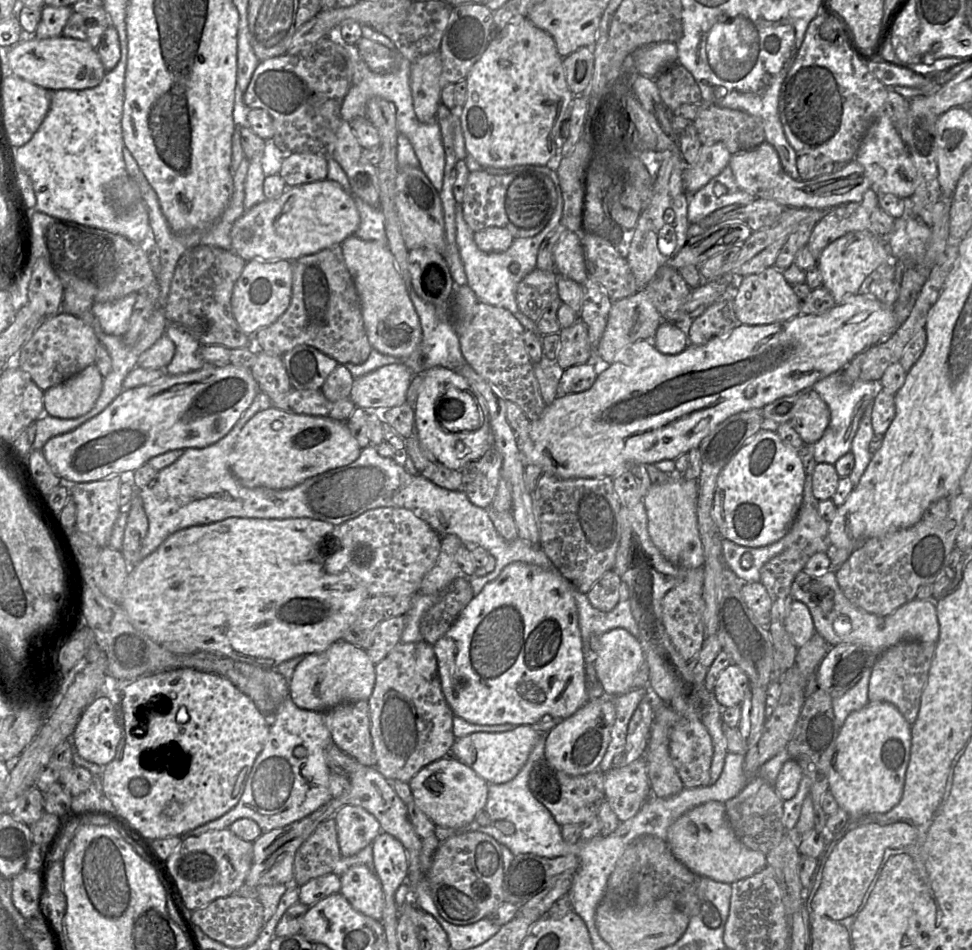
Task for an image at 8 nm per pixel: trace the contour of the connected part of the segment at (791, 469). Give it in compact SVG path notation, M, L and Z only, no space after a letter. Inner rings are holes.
M760 430L721 470L713 499L712 519L723 538L743 547L759 548L782 539L795 521L803 500L805 473L798 450L784 444L775 432Z

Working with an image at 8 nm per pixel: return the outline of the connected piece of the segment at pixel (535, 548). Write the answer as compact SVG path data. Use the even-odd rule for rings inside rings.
M259 393L226 436L205 448L185 449L174 463L158 471L147 486L136 491L141 497L148 519L148 531L140 551L140 561L179 530L208 525L230 517L310 518L338 526L368 510L392 507L411 510L441 536L456 535L464 545L474 543L495 558L496 565L491 573L471 579L474 596L513 562L524 562L549 571L558 571L540 545L522 538L504 540L496 531L487 510L472 504L463 491L447 490L420 474L408 474L399 460L380 456L371 444L362 449L360 456L351 464L326 471L289 489L276 490L243 485L230 470L229 455L244 425L256 413L269 407L269 399Z

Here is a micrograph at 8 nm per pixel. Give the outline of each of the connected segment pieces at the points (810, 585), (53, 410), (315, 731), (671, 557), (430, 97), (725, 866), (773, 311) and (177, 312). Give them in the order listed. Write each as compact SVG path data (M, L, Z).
M805 570L799 572L792 583L791 594L794 600L800 601L808 607L816 632L831 647L845 643L859 644L881 654L904 640L936 644L939 638L937 601L914 598L891 614L885 616L871 614L846 598L833 570L828 570L820 576L808 574Z
M95 363L44 391L44 410L52 417L73 419L94 406L102 389L103 377Z
M288 695L275 714L268 716L268 718L271 726L266 743L252 766L244 792L238 803L220 818L179 836L182 837L182 840L189 836L199 836L208 831L229 828L232 823L240 818L253 819L263 833L270 832L309 816L332 799L330 792L330 775L332 772L326 763L325 754L328 747L334 743L324 723L323 713L297 707Z
M682 475L660 485L651 485L643 503L651 541L663 557L677 568L695 569L704 566L703 546L698 531L698 484Z
M439 51L421 56L410 65L413 107L421 123L436 118L436 112L441 103L441 73L442 61Z
M709 801L679 817L668 829L667 843L675 857L700 877L732 884L765 868L766 854L746 847L734 833L725 804Z
M775 267L750 274L738 280L738 288L732 295L733 308L737 321L743 325L767 325L790 320L801 315L800 301Z
M200 245L193 249L188 250L179 259L175 272L174 272L174 276L171 281L170 292L168 295L166 306L165 306L165 318L167 320L167 325L168 323L170 323L170 324L179 326L180 328L188 332L190 335L192 335L202 346L203 345L222 345L222 346L227 347L228 349L248 347L250 343L250 336L243 333L243 331L239 328L232 314L232 309L231 309L231 297L232 297L233 288L234 288L236 281L240 277L245 264L246 264L246 261L243 260L237 254L235 254L232 250L224 250L221 248L216 248L216 247L208 246L208 245Z

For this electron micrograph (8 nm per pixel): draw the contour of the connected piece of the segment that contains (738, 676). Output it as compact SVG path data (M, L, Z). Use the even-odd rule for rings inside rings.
M736 664L729 665L718 676L713 695L722 707L740 706L750 688L745 672Z

